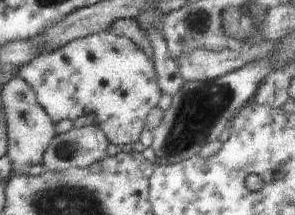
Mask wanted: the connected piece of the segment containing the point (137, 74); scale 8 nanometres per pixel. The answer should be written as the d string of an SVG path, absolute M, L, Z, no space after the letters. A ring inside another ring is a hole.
M109 30L72 40L54 51L37 55L23 64L17 76L36 94L36 101L54 123L79 116L95 116L95 123L110 143L135 144L145 128L151 108L158 106L162 90L156 81L154 62L141 48Z

